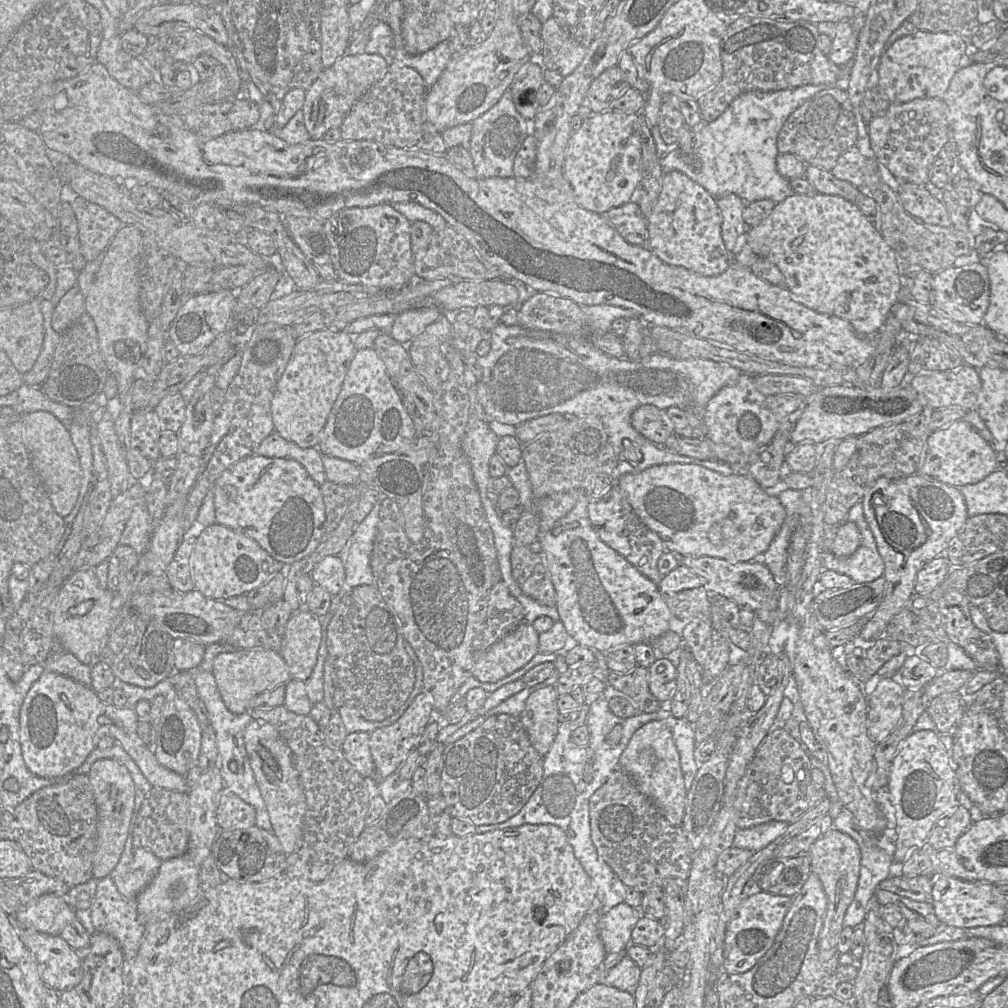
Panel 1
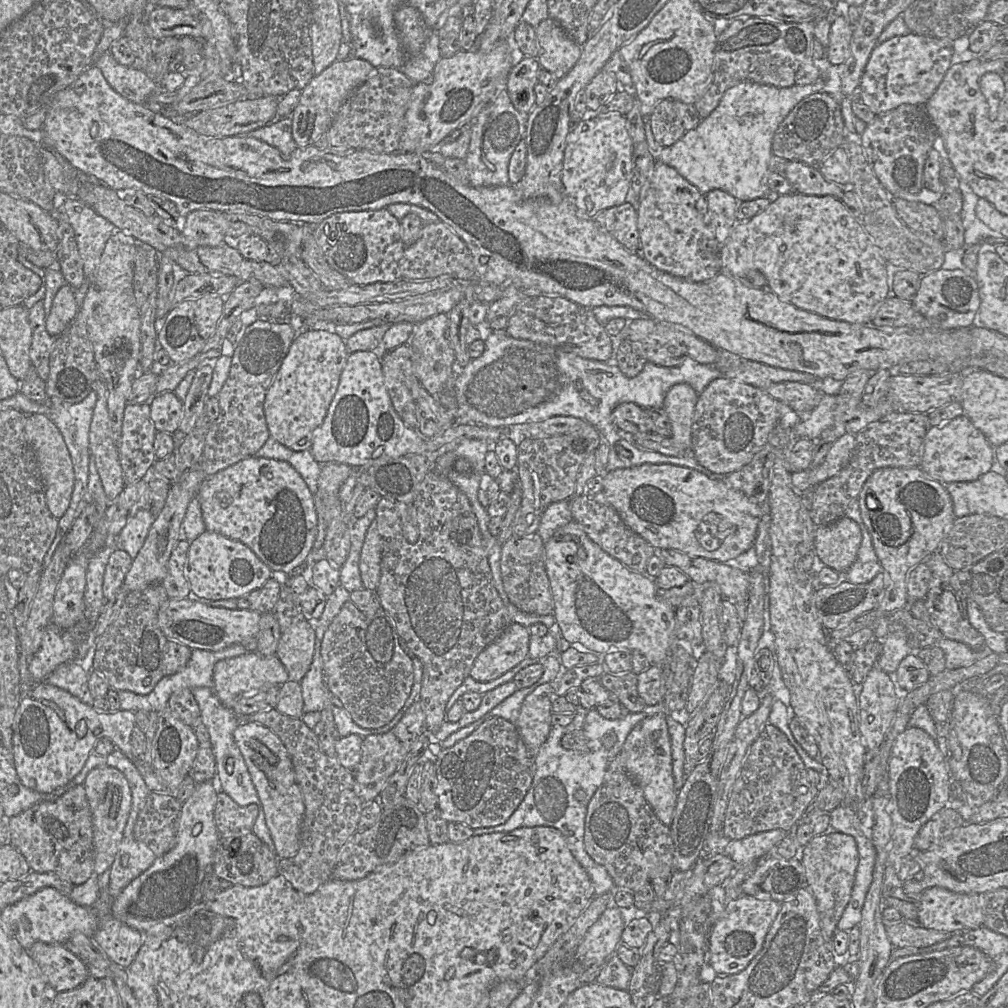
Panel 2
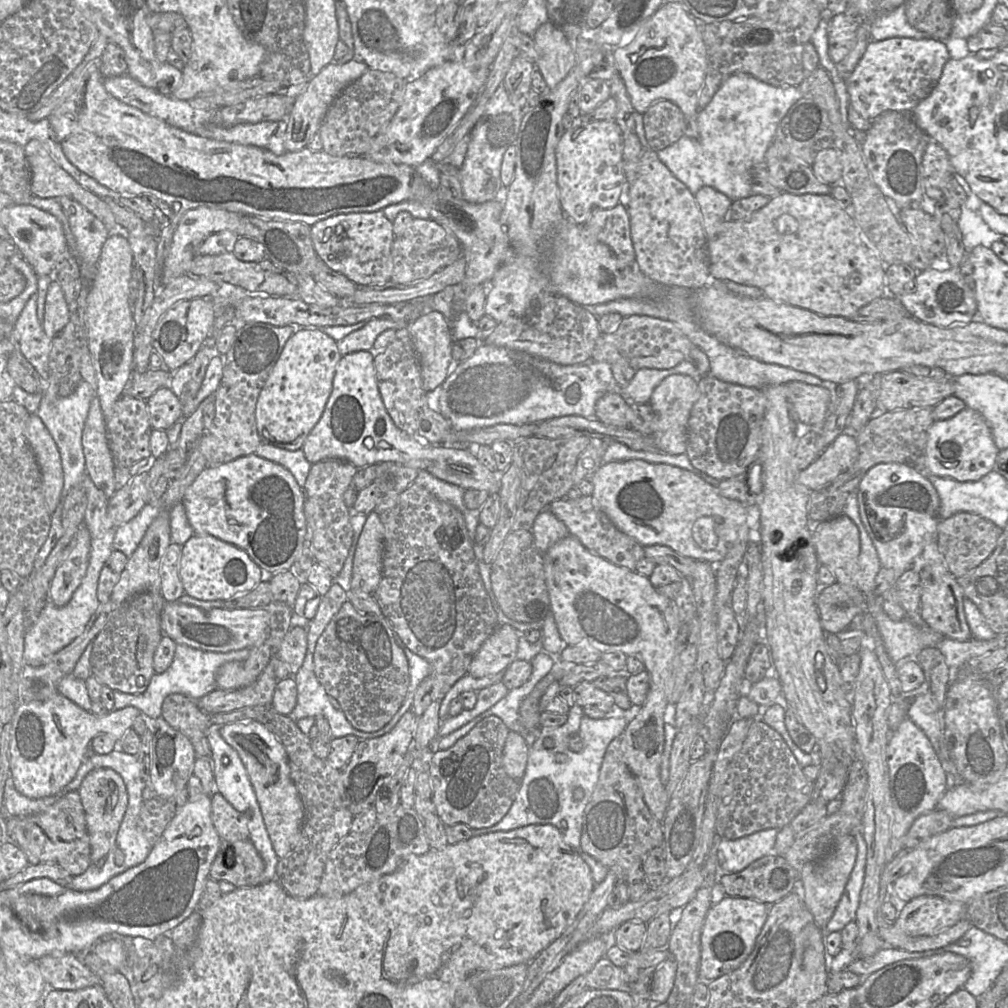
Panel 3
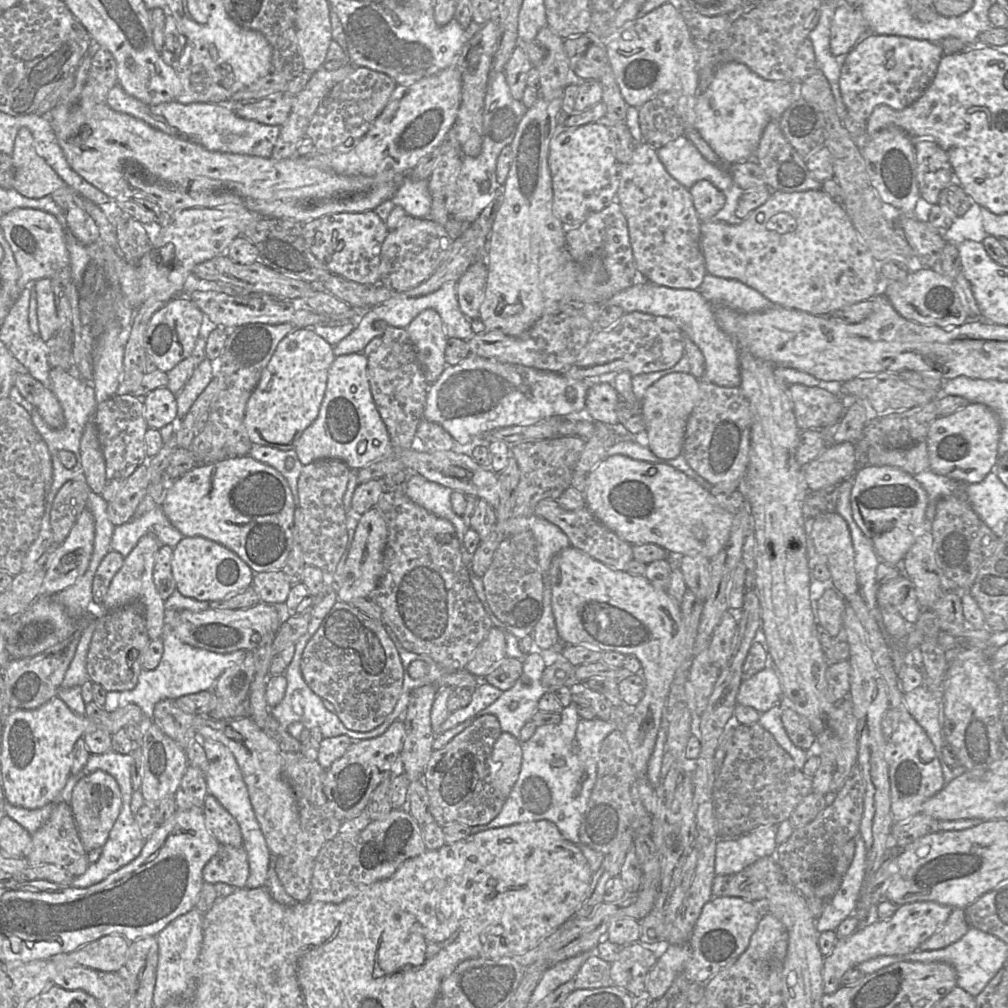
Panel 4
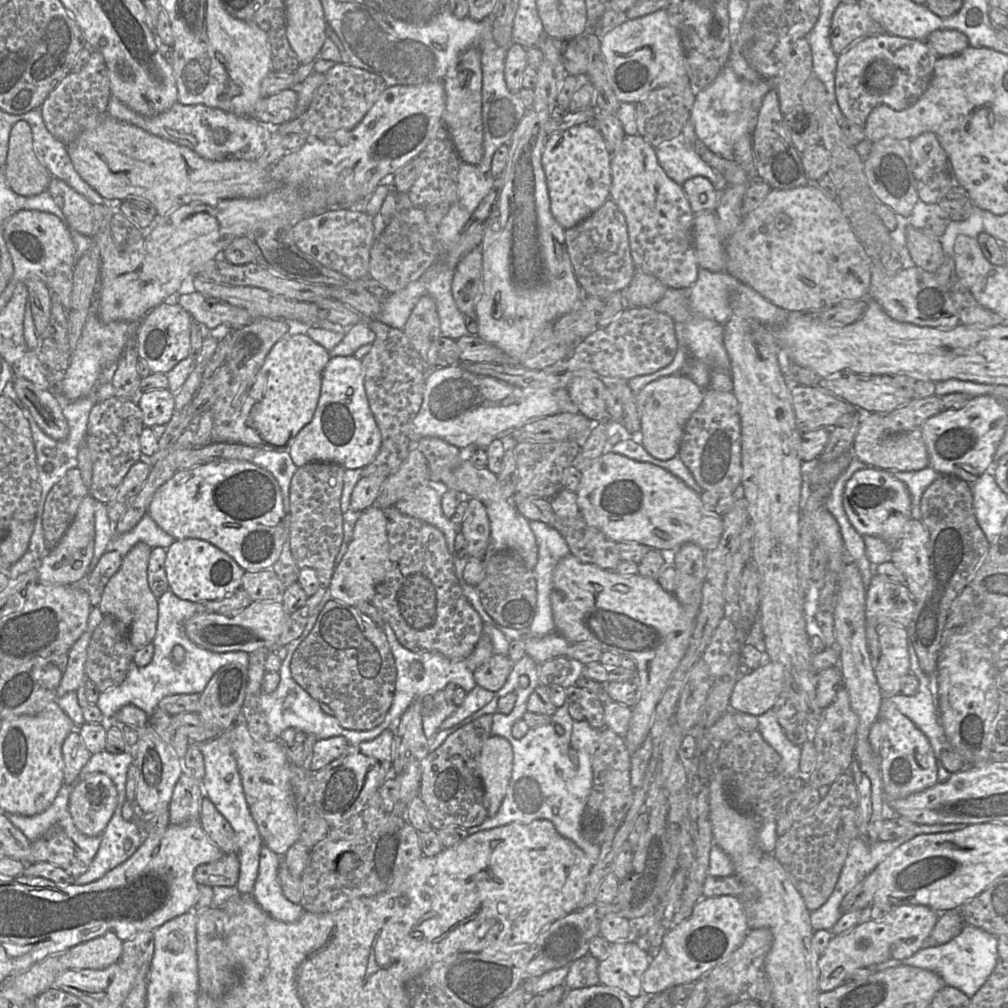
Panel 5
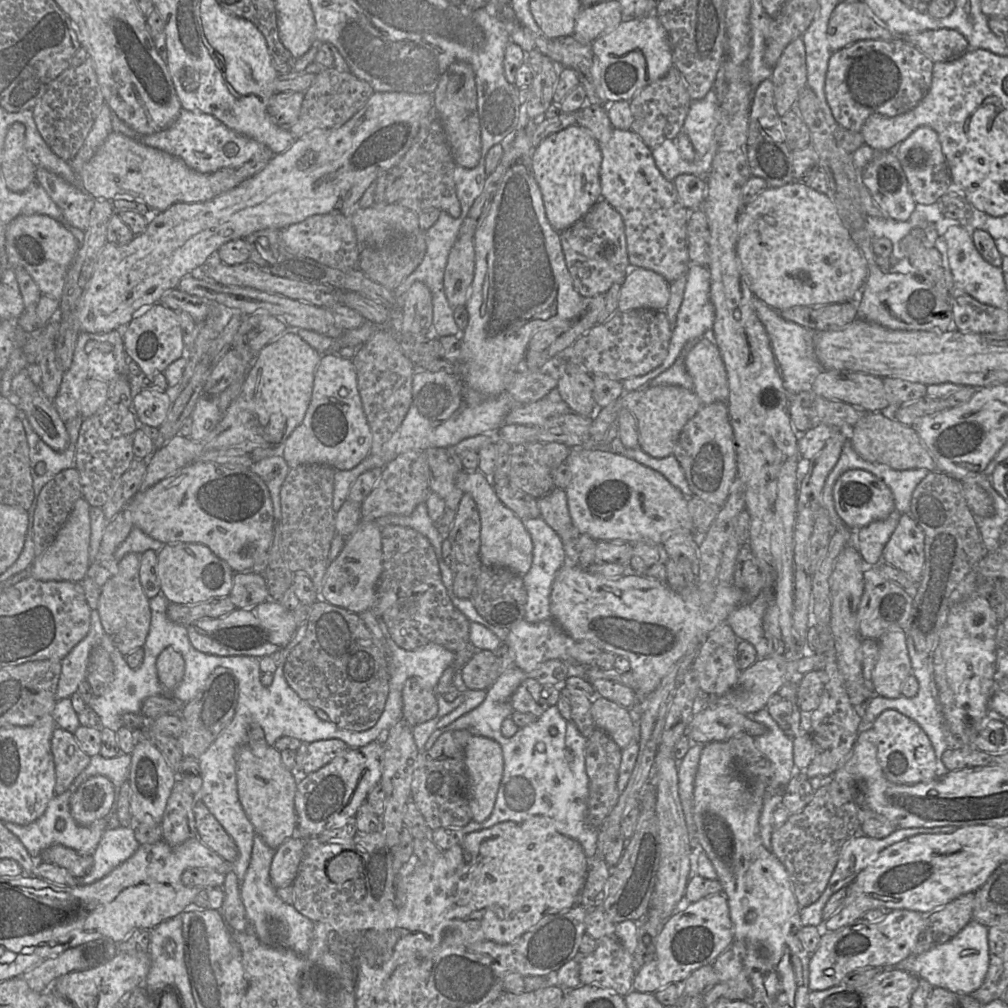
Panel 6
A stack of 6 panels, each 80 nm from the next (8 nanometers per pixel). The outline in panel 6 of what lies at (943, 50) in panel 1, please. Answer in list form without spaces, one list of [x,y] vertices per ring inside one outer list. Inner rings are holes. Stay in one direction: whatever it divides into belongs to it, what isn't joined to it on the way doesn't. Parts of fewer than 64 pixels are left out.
[[[902,39],[862,40],[832,52],[825,94],[835,120],[846,129],[860,132],[872,114],[893,117],[910,111],[931,86],[933,64]]]

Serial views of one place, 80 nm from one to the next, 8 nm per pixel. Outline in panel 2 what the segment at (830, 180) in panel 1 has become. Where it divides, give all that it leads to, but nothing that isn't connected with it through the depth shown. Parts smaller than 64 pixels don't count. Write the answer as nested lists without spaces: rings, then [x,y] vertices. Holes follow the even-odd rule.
[[[789,161],[783,175],[792,184],[794,191],[805,195],[830,195],[841,199],[845,188],[828,181],[819,169],[798,161]]]

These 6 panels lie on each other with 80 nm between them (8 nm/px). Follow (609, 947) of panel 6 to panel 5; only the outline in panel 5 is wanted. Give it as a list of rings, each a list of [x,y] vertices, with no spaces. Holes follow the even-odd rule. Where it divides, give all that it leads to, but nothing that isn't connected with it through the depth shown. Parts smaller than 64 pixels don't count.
[[[635,941],[611,944],[609,955],[599,962],[599,984],[624,991],[635,998],[643,993],[641,981],[652,956]]]

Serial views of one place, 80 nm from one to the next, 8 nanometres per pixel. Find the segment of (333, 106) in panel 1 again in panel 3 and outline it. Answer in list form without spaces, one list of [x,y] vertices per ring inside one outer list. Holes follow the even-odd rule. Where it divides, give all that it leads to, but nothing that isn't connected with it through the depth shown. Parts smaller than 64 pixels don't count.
[[[350,60],[343,64],[331,63],[309,81],[305,90],[294,100],[288,114],[288,125],[284,140],[287,152],[300,151],[307,146],[317,134],[320,124],[334,99],[346,86],[361,77],[368,68],[367,64],[356,60]]]

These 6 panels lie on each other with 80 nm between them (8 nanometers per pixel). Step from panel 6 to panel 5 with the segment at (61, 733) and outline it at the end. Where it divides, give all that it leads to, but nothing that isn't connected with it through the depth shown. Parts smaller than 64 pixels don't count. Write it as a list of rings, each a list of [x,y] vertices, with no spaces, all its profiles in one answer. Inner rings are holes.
[[[78,729],[69,733],[62,745],[64,785],[73,784],[91,756],[78,733]]]

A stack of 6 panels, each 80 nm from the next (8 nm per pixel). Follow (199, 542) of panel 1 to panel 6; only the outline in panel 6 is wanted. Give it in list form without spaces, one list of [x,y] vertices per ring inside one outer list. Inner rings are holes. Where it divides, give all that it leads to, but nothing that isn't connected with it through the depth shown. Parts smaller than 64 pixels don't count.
[[[170,543],[157,554],[156,573],[161,593],[172,604],[197,604],[229,597],[234,571],[207,546],[199,543]]]

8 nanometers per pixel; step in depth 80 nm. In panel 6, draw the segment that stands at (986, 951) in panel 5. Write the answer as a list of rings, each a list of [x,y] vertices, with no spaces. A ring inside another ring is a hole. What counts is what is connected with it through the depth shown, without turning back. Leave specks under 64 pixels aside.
[[[971,920],[965,927],[964,929],[962,929],[955,937],[953,937],[951,940],[949,940],[948,942],[944,943],[944,944],[940,944],[920,955],[917,956],[909,956],[907,959],[901,961],[900,963],[898,963],[895,966],[889,966],[889,967],[883,967],[881,968],[882,970],[884,969],[900,969],[900,970],[904,970],[907,971],[909,973],[912,973],[916,976],[918,976],[920,979],[923,978],[925,979],[927,982],[929,982],[933,987],[936,988],[944,988],[946,990],[949,990],[951,992],[957,993],[959,995],[971,995],[973,992],[975,992],[977,989],[979,989],[981,987],[981,985],[983,984],[987,972],[988,972],[988,968],[989,968],[989,944],[988,944],[988,928],[984,925],[982,925],[981,923],[975,921],[975,920]]]

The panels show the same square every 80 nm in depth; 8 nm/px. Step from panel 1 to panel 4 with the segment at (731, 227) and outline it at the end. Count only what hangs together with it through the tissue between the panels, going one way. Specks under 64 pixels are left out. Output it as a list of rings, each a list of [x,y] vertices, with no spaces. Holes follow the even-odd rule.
[[[699,180],[688,190],[701,222],[710,221],[725,206],[725,194],[709,180]]]

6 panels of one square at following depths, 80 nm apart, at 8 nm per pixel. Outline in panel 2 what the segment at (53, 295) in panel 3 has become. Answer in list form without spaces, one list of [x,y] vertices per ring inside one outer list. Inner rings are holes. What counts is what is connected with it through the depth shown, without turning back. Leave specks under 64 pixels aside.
[[[65,284],[56,293],[46,318],[49,334],[57,337],[64,333],[77,316],[79,309],[74,290]]]

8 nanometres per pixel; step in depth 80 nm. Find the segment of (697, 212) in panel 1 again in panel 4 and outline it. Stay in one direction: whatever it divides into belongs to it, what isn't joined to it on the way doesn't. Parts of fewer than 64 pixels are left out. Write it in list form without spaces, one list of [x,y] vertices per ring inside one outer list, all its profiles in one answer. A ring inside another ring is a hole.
[[[637,143],[629,162],[619,163],[616,200],[627,219],[638,277],[653,284],[697,290],[707,274],[700,247],[701,221],[689,190],[674,179],[660,161],[656,149]]]

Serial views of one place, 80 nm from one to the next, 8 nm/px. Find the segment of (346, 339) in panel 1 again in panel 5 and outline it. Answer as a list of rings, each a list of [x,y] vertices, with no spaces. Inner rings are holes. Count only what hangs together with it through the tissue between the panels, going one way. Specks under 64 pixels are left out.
[[[286,333],[267,354],[243,402],[238,418],[229,425],[216,428],[213,422],[211,441],[243,443],[257,448],[289,452],[296,435],[313,418],[320,397],[322,373],[330,358],[330,352],[308,335]]]

